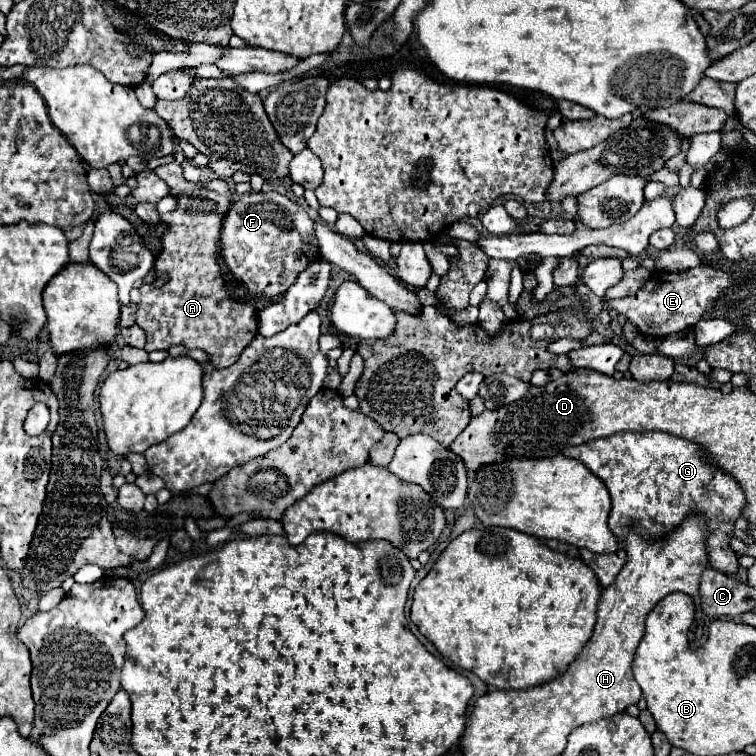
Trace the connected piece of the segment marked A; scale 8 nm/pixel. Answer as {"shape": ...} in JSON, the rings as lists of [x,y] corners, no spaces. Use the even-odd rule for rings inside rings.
{"shape":[[[178,163],[160,165],[154,169],[170,187],[176,199],[176,209],[162,215],[166,231],[160,239],[162,251],[156,255],[156,277],[168,275],[162,287],[152,287],[142,293],[136,311],[136,325],[146,331],[146,351],[184,345],[186,349],[202,349],[210,355],[216,367],[230,367],[244,347],[258,335],[258,309],[232,297],[232,289],[220,267],[220,229],[232,205],[232,189],[224,179],[208,183],[190,183],[184,179]]]}

